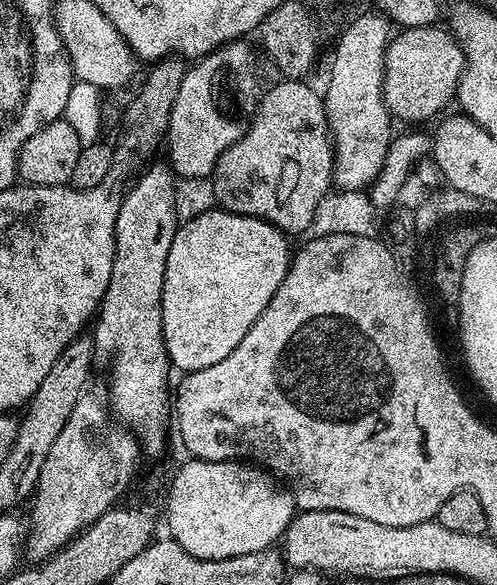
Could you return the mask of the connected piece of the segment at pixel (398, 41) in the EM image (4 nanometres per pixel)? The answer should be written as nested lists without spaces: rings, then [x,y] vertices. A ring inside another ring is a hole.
[[[444,27],[400,29],[397,34],[384,52],[384,102],[397,122],[428,121],[435,113],[443,114],[448,100],[455,98],[464,56],[455,37]]]

